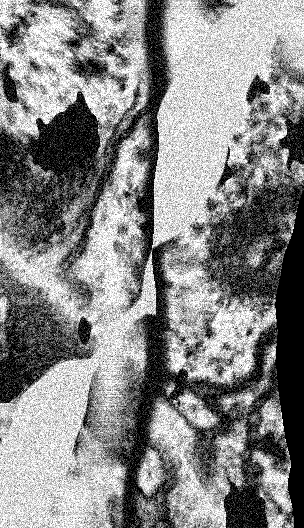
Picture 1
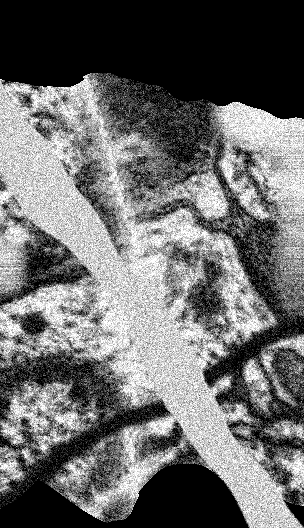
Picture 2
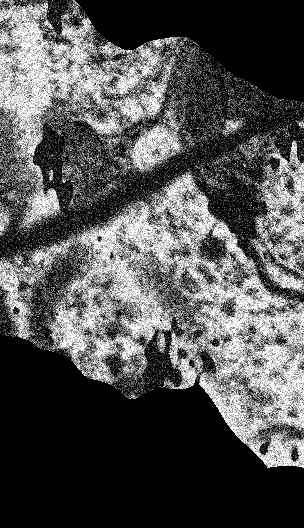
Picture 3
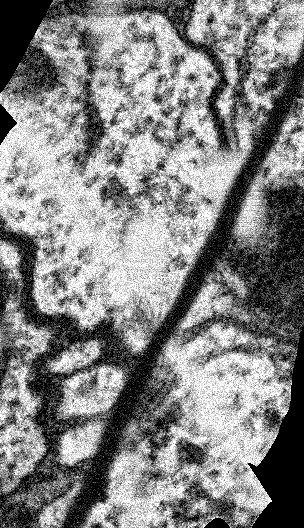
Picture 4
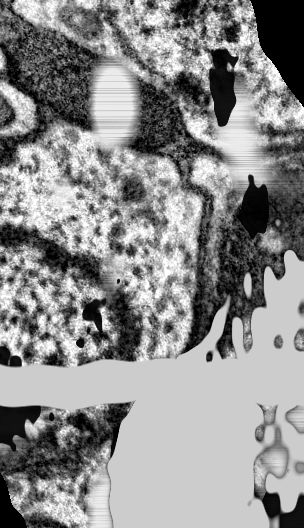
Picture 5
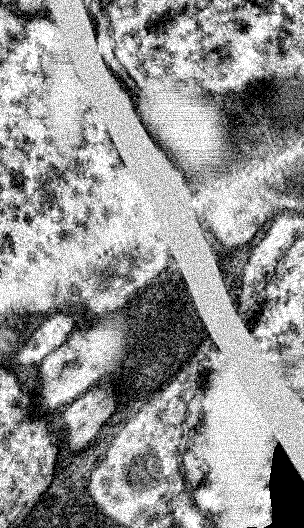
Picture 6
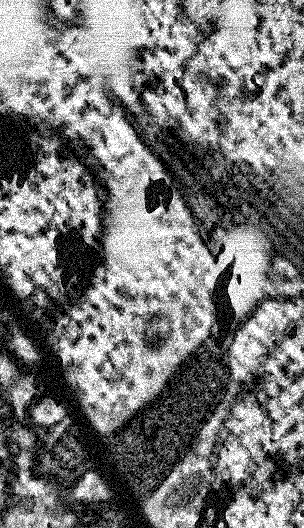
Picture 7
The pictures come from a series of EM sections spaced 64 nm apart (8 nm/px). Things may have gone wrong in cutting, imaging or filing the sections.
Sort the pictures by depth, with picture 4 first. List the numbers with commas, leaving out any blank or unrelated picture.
4, 6, 1, 3, 2, 5, 7

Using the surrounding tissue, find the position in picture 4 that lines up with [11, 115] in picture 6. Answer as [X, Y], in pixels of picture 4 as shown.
[136, 124]

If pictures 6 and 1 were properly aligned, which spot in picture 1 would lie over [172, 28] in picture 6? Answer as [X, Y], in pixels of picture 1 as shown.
[59, 63]

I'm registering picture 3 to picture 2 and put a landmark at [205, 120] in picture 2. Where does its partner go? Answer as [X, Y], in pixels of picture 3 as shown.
[193, 71]

